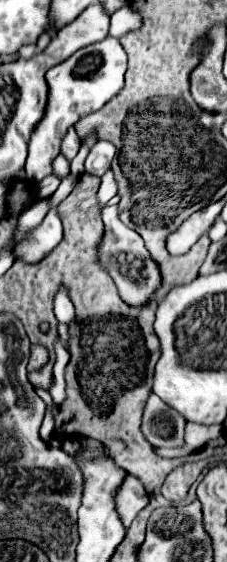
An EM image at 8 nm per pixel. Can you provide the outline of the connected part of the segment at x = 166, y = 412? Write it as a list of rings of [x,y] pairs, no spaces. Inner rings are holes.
[[[154,393],[144,407],[142,431],[156,447],[180,447],[184,443],[186,421]]]

